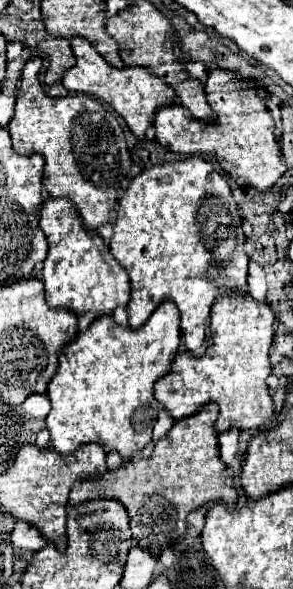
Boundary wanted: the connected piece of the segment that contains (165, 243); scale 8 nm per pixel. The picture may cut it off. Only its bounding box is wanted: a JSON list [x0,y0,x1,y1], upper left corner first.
[109,157,249,357]

